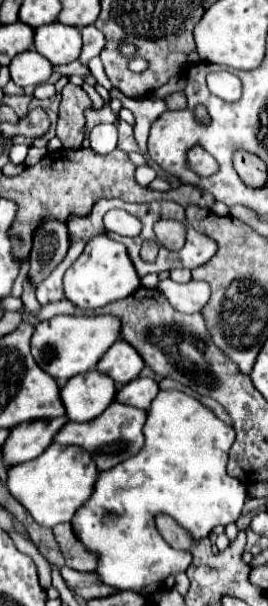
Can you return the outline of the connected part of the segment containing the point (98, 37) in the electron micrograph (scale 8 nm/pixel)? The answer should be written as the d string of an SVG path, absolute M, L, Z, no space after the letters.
M89 25L89 27L83 27L81 29L83 33L83 51L81 51L81 63L87 63L91 57L99 55L105 47L105 35L95 27L95 25Z

